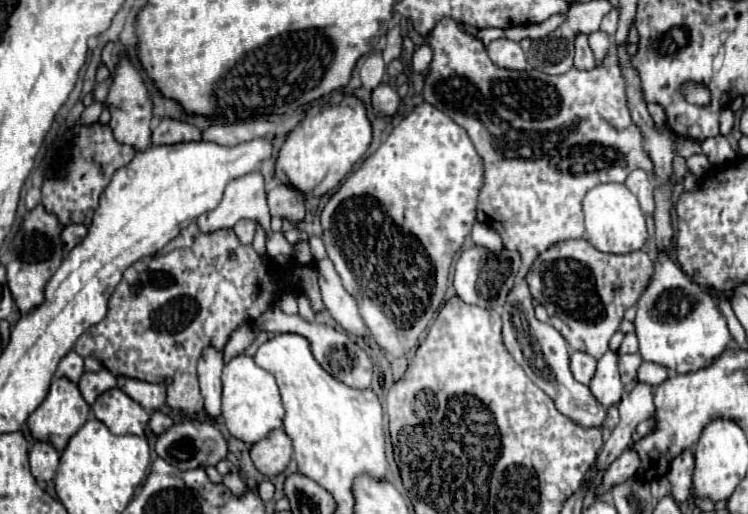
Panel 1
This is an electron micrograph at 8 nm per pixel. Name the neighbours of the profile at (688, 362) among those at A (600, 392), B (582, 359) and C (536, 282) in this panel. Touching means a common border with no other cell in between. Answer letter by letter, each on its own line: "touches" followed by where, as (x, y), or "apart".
A: apart
B: apart
C: touches (649, 279)

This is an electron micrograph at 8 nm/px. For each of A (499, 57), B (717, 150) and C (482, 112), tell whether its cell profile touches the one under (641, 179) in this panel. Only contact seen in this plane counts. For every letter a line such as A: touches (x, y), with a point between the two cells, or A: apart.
A: apart
B: apart
C: touches (643, 170)

